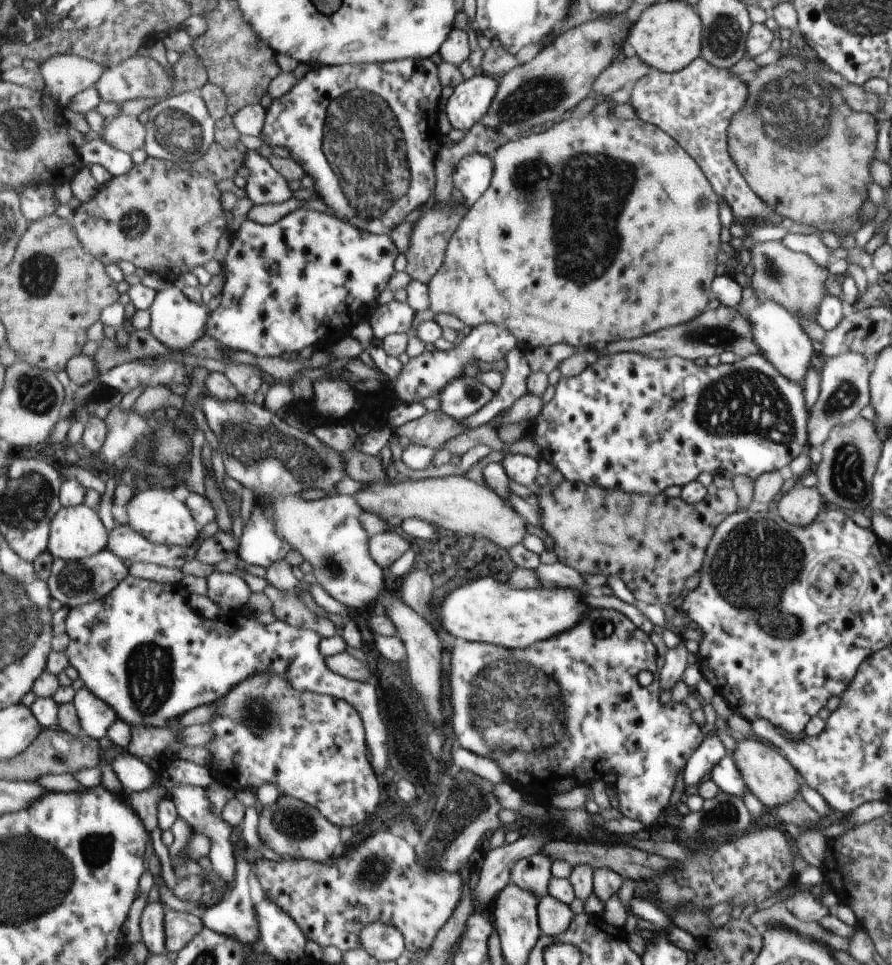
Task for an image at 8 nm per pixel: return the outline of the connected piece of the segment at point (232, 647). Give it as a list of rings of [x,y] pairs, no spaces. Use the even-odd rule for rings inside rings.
[[[129,575],[101,600],[69,608],[65,619],[65,632],[70,642],[65,652],[70,664],[84,680],[85,687],[112,706],[119,719],[127,722],[129,726],[171,727],[170,721],[199,706],[215,704],[255,674],[277,674],[283,676],[295,690],[331,695],[356,706],[364,721],[365,742],[369,744],[369,762],[373,762],[373,770],[377,770],[377,774],[385,772],[388,767],[387,733],[377,708],[373,685],[370,682],[349,680],[333,672],[327,658],[323,657],[319,650],[323,639],[320,634],[291,626],[289,622],[279,619],[268,626],[263,625],[257,621],[256,616],[249,614],[242,615],[240,623],[222,620],[219,616],[207,619],[193,610],[187,599],[187,593],[177,585],[158,584],[145,577]]]

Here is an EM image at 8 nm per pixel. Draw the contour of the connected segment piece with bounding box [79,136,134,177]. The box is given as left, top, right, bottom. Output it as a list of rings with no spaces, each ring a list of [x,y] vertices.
[[[99,138],[86,141],[79,148],[80,156],[86,166],[101,164],[113,173],[113,176],[127,174],[133,167],[133,158],[126,151],[121,151],[109,142]]]

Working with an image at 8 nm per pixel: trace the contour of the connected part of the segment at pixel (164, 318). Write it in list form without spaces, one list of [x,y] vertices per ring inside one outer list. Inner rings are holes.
[[[174,285],[171,288],[167,288],[167,290],[162,290],[157,293],[155,302],[150,310],[152,314],[150,329],[171,350],[180,352],[187,350],[193,344],[197,344],[203,335],[207,334],[206,324],[210,315],[207,306],[189,300],[183,294],[183,289],[181,290]]]

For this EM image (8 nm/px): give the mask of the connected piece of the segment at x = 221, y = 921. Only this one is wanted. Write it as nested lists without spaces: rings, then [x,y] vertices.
[[[242,825],[235,827],[240,833],[239,840],[234,844],[236,872],[238,873],[235,888],[228,892],[218,903],[200,912],[199,916],[205,927],[209,927],[218,933],[229,936],[229,938],[236,938],[238,941],[250,945],[255,944],[255,942],[261,942],[261,924],[259,924],[259,916],[257,916],[257,910],[255,910],[257,904],[253,903],[251,894],[249,894],[249,880],[247,878],[249,878],[249,874],[253,870],[253,865],[249,860],[245,860],[245,856],[243,856],[243,850],[248,846],[241,836],[242,827]]]

